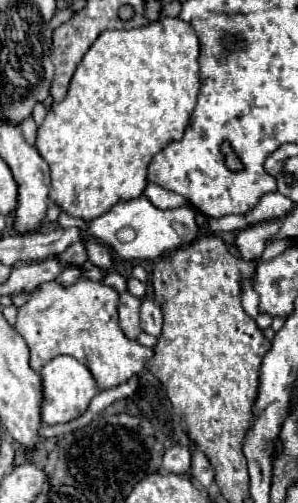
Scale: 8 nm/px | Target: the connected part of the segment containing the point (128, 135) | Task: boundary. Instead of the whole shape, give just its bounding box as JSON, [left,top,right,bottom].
[37,17,199,221]

